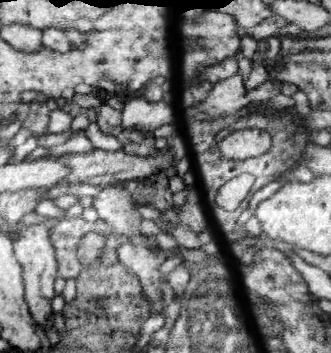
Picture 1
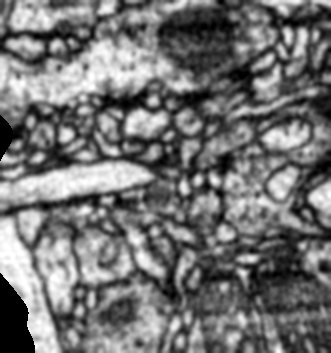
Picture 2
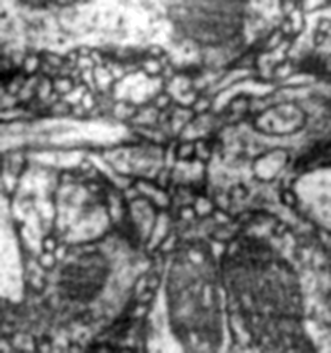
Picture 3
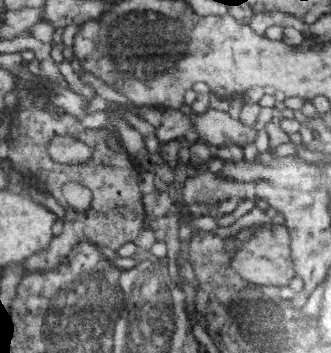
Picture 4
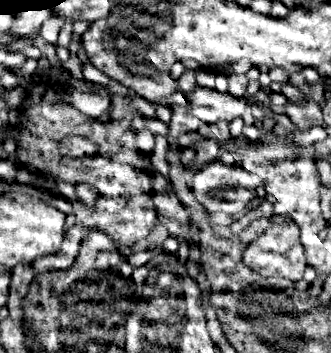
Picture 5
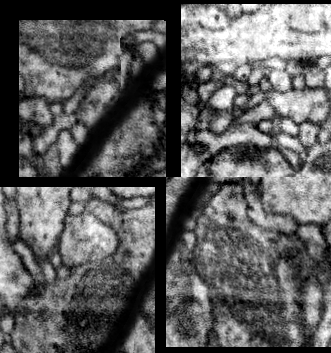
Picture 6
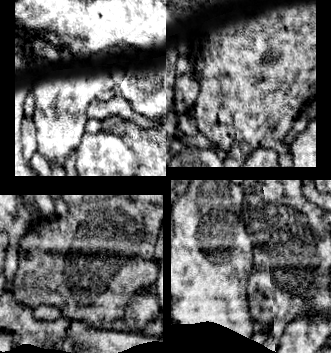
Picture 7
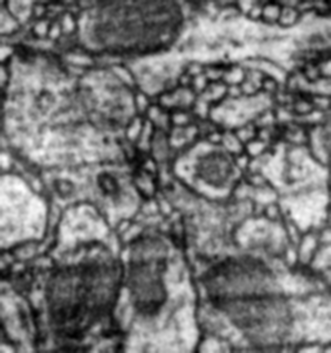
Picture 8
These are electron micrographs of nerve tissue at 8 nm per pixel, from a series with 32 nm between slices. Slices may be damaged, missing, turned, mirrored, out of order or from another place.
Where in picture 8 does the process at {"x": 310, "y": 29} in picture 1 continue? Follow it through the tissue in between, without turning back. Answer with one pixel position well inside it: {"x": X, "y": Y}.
{"x": 21, "y": 1}

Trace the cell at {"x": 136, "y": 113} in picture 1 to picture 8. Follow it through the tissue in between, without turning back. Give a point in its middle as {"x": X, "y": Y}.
{"x": 234, "y": 112}

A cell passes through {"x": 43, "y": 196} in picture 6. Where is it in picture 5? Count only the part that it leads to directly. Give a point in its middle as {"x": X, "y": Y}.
{"x": 295, "y": 187}

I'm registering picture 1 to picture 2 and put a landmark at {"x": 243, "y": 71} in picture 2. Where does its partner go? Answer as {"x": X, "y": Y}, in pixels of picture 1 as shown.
{"x": 200, "y": 78}

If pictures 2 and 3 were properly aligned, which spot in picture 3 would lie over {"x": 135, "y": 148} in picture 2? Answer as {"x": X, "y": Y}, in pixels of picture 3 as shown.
{"x": 128, "y": 109}

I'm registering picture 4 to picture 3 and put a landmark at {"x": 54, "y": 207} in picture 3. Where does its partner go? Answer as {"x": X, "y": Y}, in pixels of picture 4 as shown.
{"x": 291, "y": 248}

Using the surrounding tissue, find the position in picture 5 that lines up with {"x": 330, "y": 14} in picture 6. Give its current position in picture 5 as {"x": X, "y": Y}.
{"x": 184, "y": 19}

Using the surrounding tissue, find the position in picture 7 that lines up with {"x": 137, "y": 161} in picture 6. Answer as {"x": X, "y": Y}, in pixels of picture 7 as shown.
{"x": 310, "y": 95}

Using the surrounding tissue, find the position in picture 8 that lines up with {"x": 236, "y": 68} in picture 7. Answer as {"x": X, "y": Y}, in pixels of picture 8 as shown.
{"x": 98, "y": 138}

